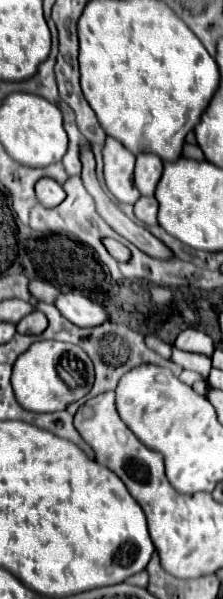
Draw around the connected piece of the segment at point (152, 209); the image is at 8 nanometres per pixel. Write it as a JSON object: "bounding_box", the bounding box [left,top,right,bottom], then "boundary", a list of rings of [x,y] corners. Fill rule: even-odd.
{"bounding_box":[135,197,157,225],"boundary":[[[141,197],[135,203],[135,217],[145,225],[157,225],[157,199],[155,197]]]}

